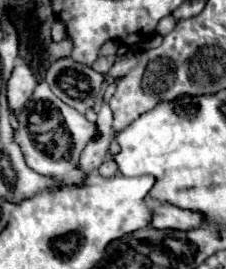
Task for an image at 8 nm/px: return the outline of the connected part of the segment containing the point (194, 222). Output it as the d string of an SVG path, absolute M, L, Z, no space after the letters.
M153 203L153 227L189 231L199 229L205 223L205 215L191 209L179 209L171 203Z

